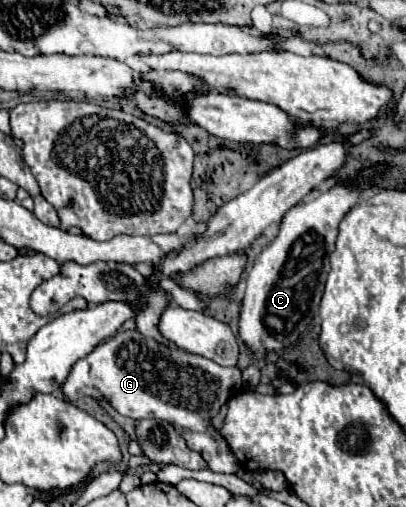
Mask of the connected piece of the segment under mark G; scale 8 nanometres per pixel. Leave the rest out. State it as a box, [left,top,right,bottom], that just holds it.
[63,329,241,473]

